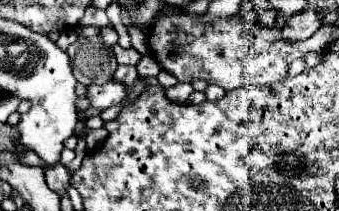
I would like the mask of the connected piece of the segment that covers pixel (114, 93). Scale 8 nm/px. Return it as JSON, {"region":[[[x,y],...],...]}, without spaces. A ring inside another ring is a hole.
{"region":[[[107,82],[107,84],[93,84],[87,88],[87,94],[89,94],[89,100],[91,100],[91,106],[93,108],[111,108],[111,106],[117,106],[125,96],[127,96],[127,86],[123,82]]]}

